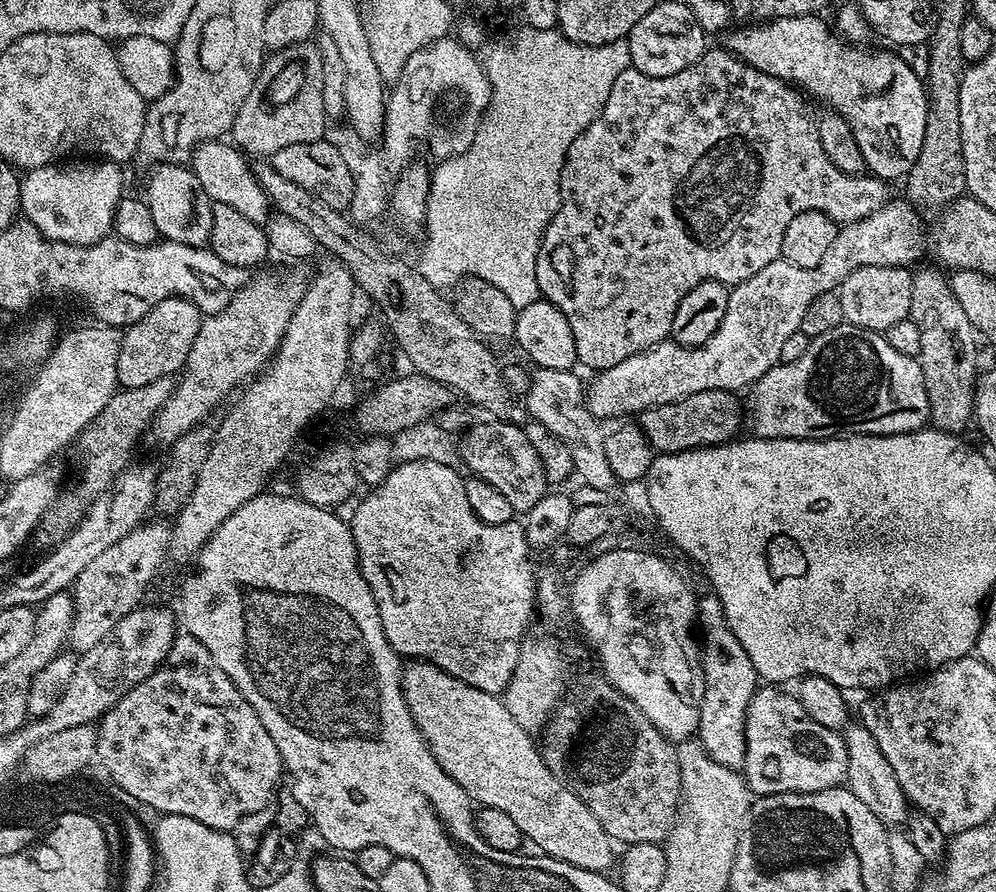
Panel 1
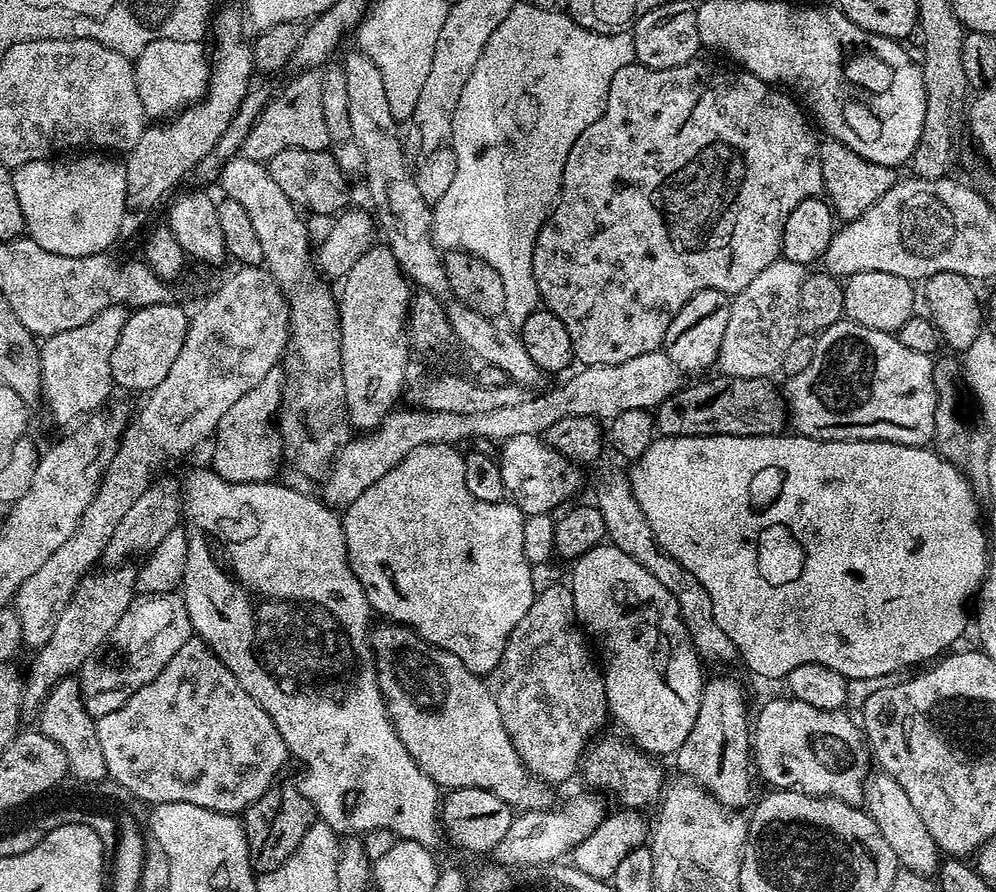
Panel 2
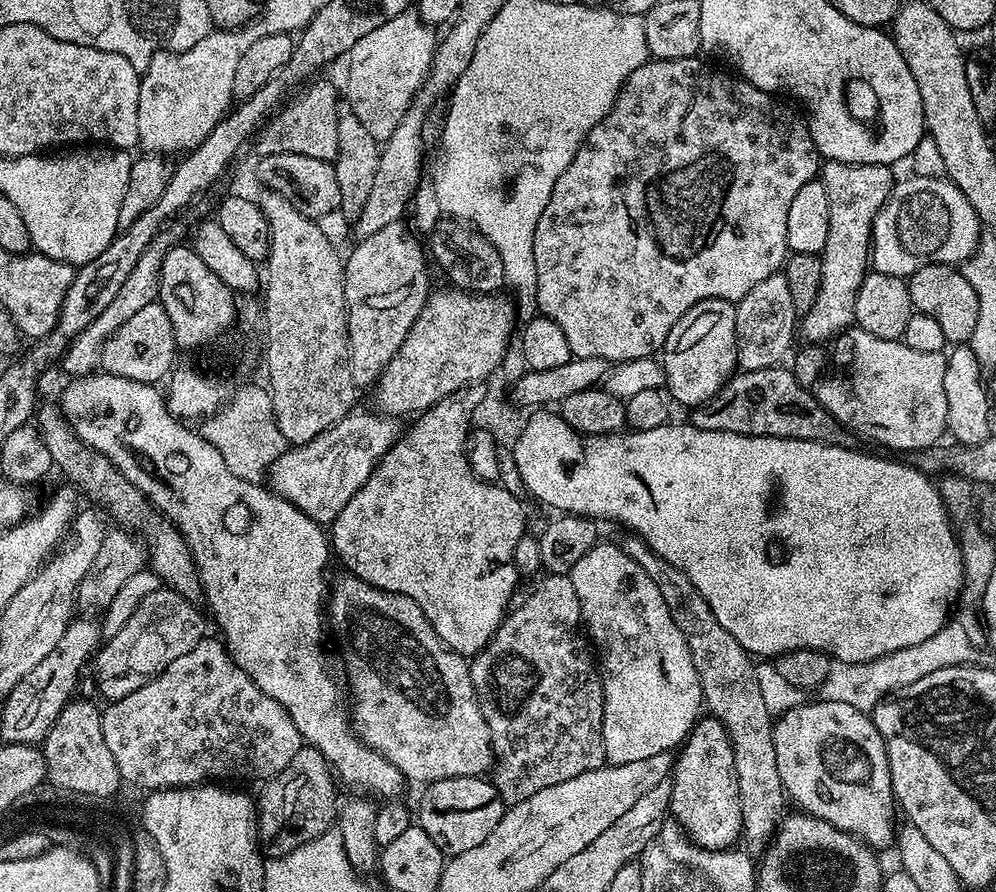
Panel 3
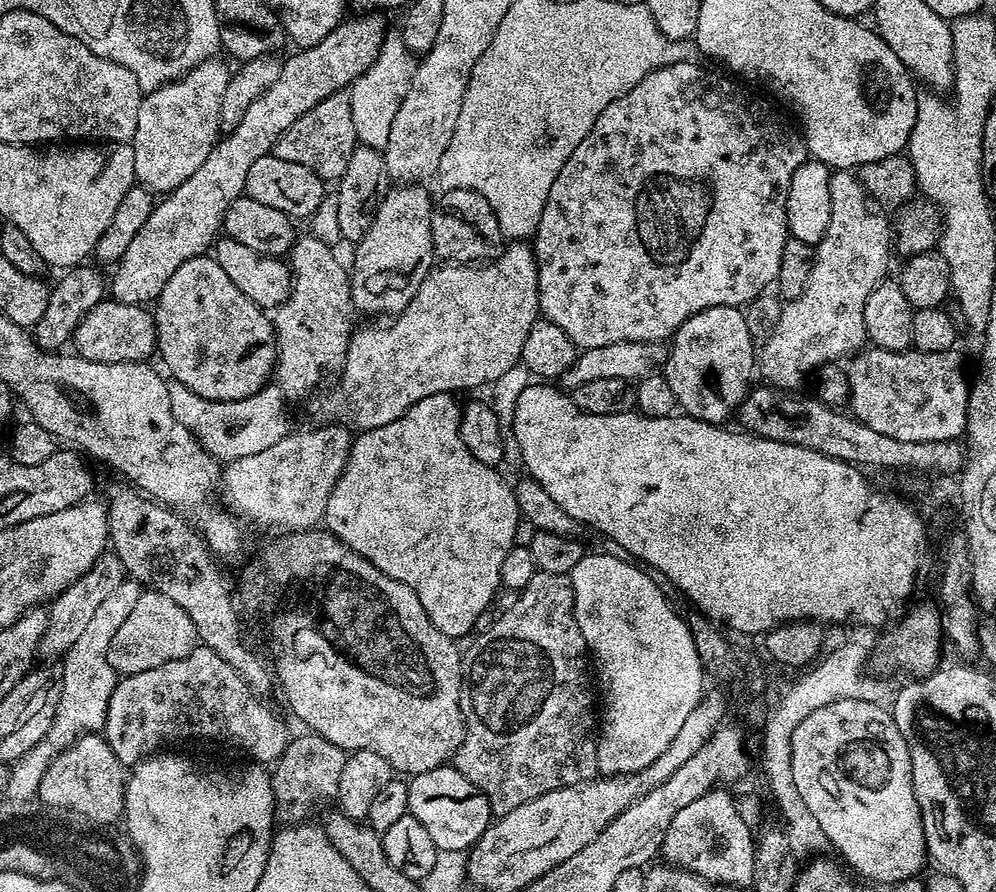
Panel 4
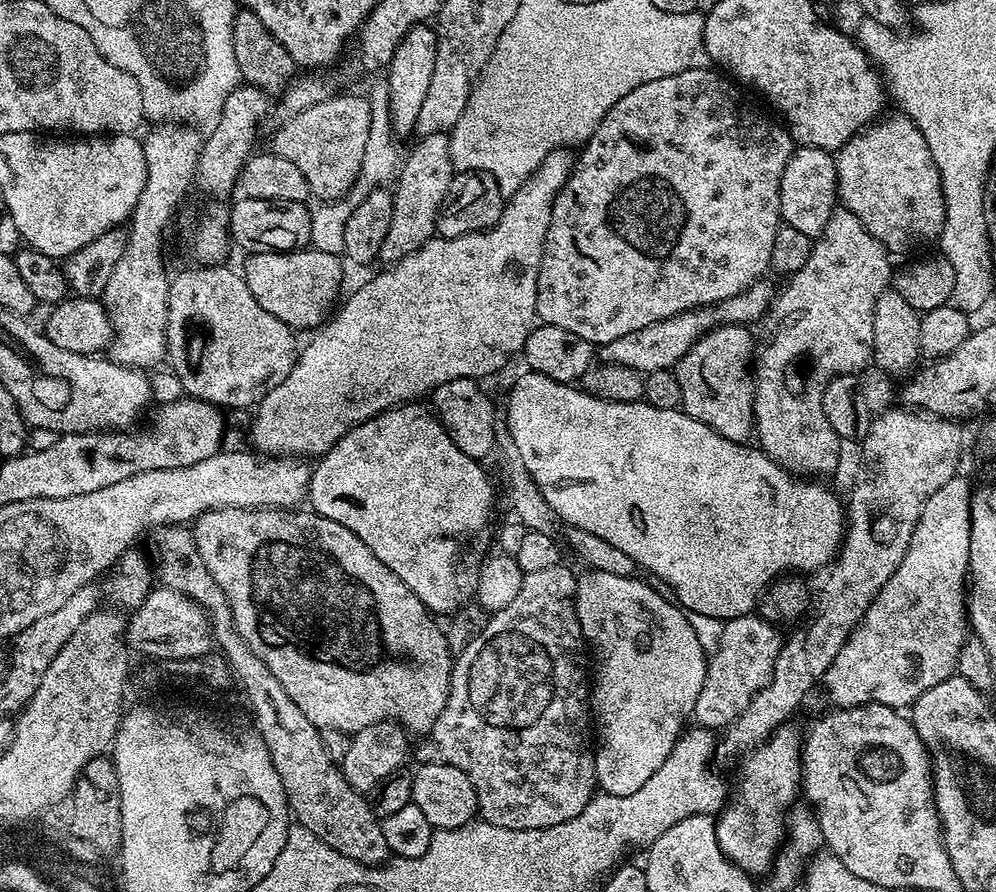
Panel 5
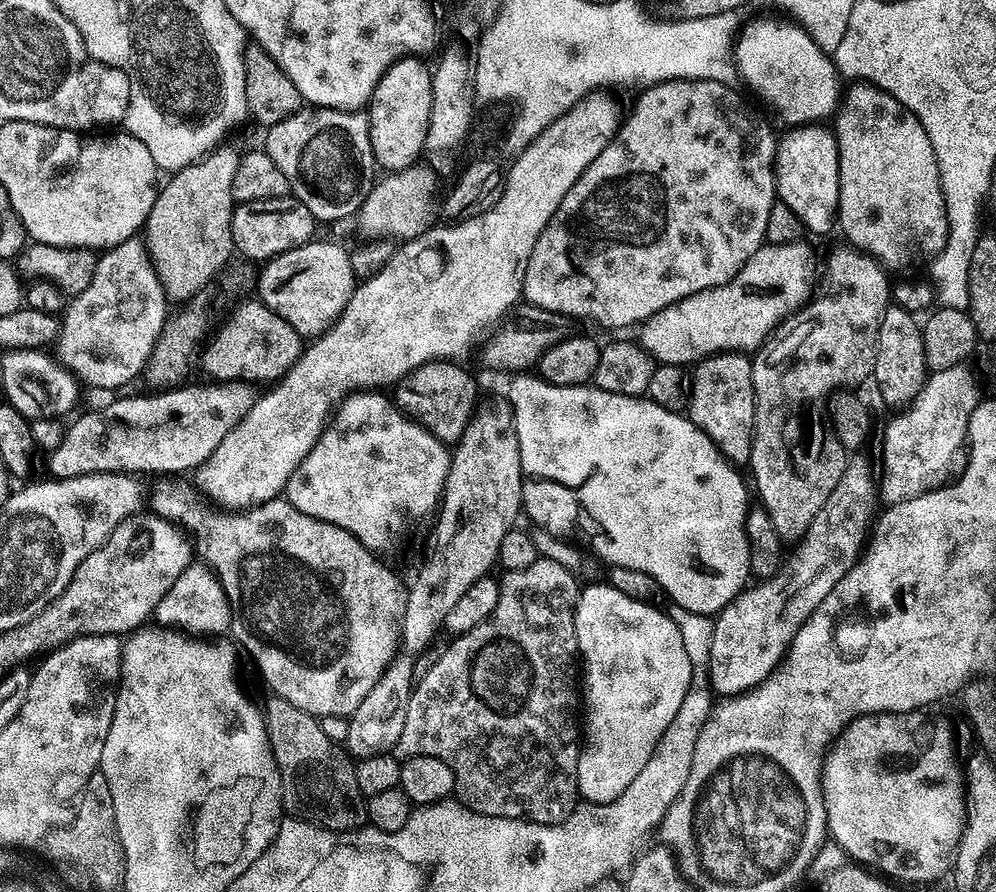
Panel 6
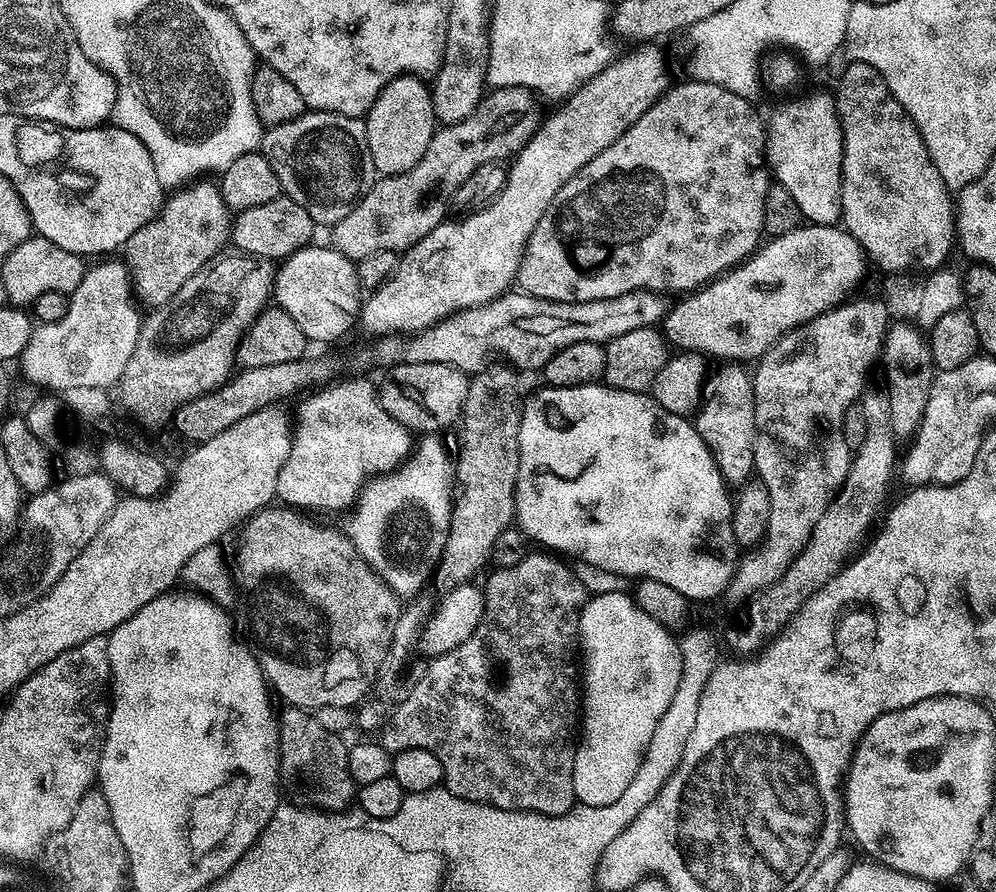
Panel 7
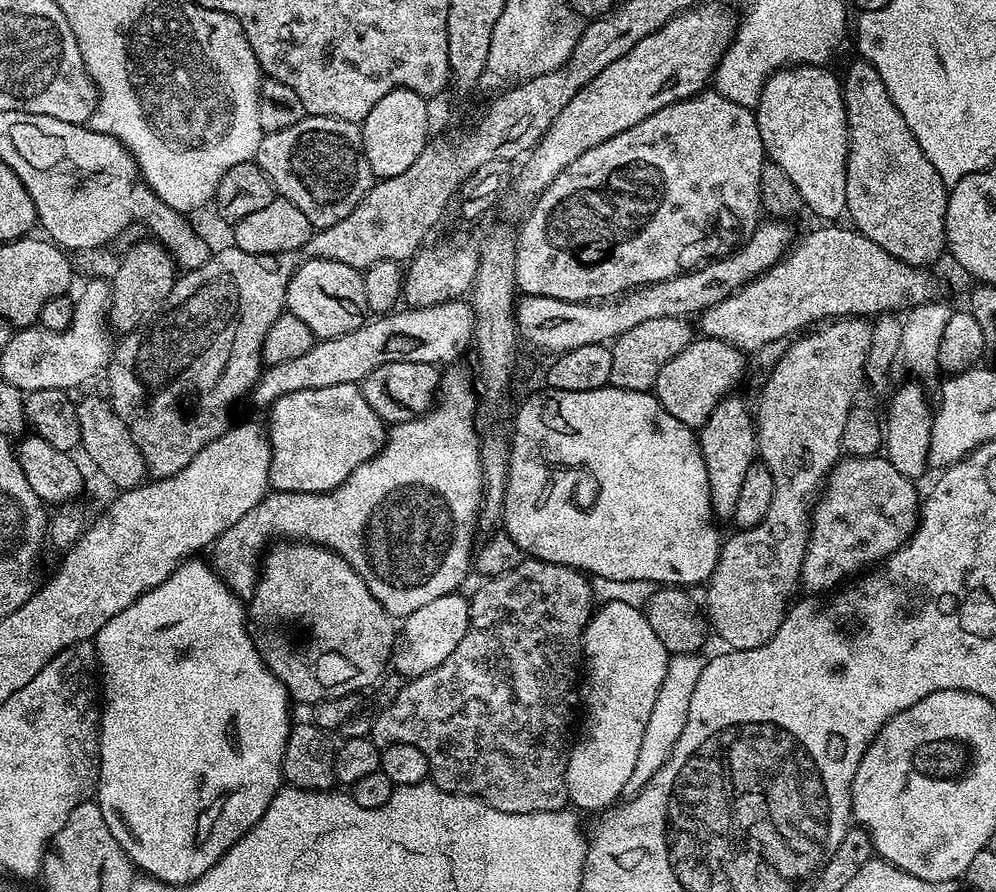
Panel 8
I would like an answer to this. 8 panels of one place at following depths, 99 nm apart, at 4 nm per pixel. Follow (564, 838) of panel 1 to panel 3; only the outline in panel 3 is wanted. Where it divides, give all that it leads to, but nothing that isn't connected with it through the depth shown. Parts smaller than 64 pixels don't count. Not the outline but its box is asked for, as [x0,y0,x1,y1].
[330,574,494,786]

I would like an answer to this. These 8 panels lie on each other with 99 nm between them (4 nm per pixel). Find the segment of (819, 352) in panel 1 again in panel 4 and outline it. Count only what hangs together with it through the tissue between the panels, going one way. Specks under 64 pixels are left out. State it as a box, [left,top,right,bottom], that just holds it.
[847,346,970,442]

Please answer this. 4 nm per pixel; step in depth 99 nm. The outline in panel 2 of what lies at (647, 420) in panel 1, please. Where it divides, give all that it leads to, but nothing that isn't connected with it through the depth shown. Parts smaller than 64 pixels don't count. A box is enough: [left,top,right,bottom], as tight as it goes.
[655,375,790,436]

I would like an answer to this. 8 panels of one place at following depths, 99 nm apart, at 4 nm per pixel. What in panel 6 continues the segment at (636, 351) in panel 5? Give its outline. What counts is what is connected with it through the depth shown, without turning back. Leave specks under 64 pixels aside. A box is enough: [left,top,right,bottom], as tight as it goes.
[638,240,813,366]

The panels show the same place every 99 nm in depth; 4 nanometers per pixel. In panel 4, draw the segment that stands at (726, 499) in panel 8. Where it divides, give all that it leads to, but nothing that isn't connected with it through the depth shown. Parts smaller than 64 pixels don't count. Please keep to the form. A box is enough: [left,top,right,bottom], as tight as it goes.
[662,306,758,425]

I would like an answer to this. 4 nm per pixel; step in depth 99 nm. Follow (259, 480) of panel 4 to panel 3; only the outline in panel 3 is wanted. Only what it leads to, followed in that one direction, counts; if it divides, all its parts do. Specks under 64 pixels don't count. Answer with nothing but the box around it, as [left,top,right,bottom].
[271,412,402,526]

